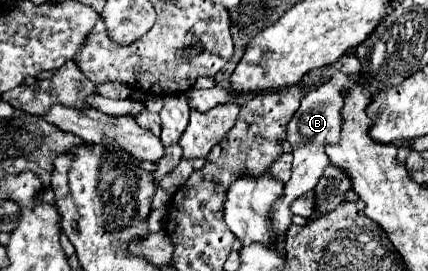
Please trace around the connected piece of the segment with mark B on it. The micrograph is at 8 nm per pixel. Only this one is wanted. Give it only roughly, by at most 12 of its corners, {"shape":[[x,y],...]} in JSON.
{"shape":[[337,72],[303,98],[287,142],[291,180],[275,206],[285,234],[289,204],[313,190],[339,144],[343,94],[353,76]]}

